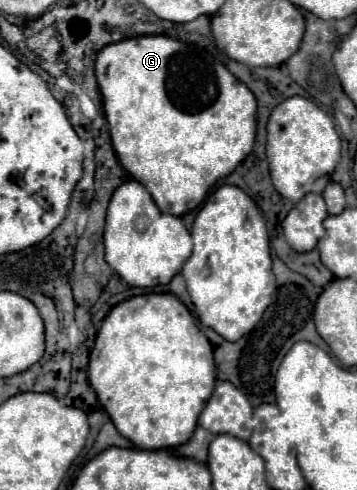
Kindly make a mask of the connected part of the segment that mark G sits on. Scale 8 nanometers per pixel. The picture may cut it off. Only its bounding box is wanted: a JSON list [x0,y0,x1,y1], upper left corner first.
[96,36,256,216]

